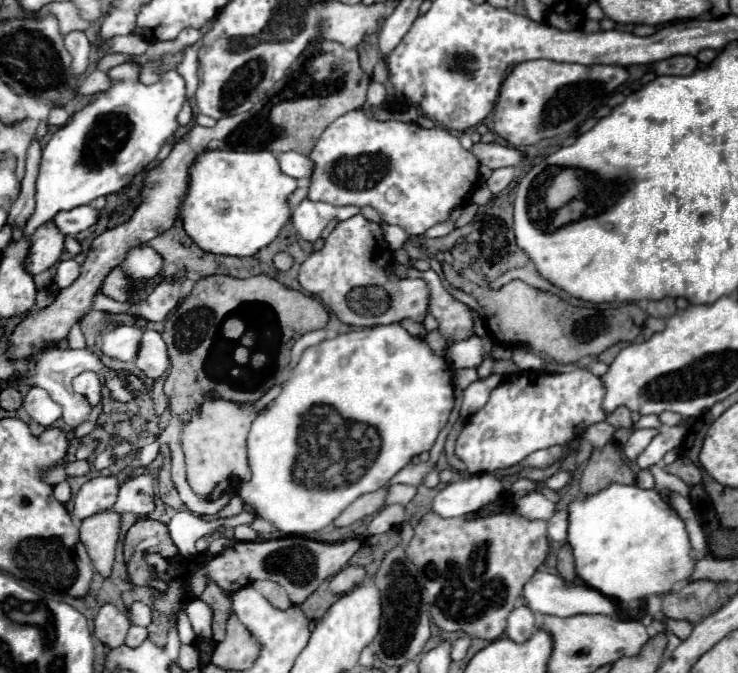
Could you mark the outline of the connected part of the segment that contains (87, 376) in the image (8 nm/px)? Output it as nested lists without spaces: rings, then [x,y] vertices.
[[[80,373],[78,377],[74,377],[72,389],[74,389],[76,393],[84,395],[92,407],[100,403],[102,387],[100,387],[100,381],[98,381],[98,377],[96,377],[94,373]]]

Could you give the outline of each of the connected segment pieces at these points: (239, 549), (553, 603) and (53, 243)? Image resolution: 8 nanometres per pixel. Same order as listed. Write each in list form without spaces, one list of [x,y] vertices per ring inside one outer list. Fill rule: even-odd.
[[[282,537],[276,541],[250,541],[242,543],[236,541],[230,547],[226,547],[220,555],[206,565],[206,569],[200,569],[198,575],[192,579],[192,593],[198,595],[206,587],[206,579],[212,579],[222,591],[234,593],[256,579],[272,579],[286,587],[288,597],[294,605],[300,605],[306,601],[308,595],[312,595],[330,575],[338,573],[350,557],[360,549],[360,539],[346,539],[340,543],[322,543],[312,541],[306,537]]]
[[[536,571],[532,575],[532,579],[524,585],[522,595],[526,599],[526,605],[534,613],[556,615],[556,617],[570,617],[570,615],[578,615],[578,613],[602,613],[602,615],[610,615],[610,617],[618,615],[614,601],[610,601],[608,597],[602,597],[602,593],[598,593],[586,585],[568,585],[560,575],[552,575],[546,571]]]
[[[44,223],[30,237],[30,249],[24,259],[24,267],[30,275],[38,275],[52,267],[64,249],[64,235],[54,225]]]

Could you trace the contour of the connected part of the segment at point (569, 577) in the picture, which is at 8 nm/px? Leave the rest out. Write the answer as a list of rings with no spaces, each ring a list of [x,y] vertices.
[[[564,545],[558,551],[558,573],[566,581],[574,581],[574,577],[576,577],[576,573],[574,573],[574,559],[572,559],[572,553],[570,553],[570,547],[568,545]]]

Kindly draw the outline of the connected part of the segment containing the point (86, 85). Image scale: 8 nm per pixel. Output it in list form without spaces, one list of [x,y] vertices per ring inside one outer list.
[[[94,69],[90,75],[86,75],[86,79],[80,83],[78,93],[80,95],[94,95],[100,91],[106,91],[110,85],[114,85],[114,79],[108,75],[108,71],[102,69]]]

